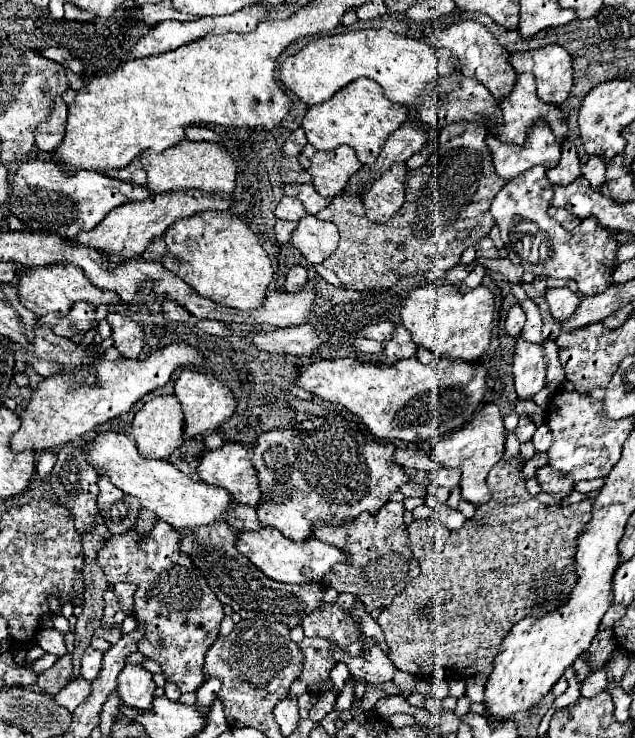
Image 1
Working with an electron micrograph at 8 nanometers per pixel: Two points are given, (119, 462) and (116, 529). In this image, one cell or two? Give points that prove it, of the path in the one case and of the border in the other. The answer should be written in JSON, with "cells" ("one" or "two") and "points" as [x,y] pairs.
{"cells":"two","points":[[100,476],[110,478],[110,482],[115,487],[118,487],[118,490],[137,498],[140,509]]}

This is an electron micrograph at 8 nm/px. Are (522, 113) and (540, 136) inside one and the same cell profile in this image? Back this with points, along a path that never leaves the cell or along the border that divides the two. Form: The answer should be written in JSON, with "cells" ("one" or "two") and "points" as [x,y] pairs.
{"cells":"two","points":[[511,143],[520,146],[524,145],[532,126],[536,126],[540,122],[546,122],[553,135],[556,136],[556,140],[560,142]]}

